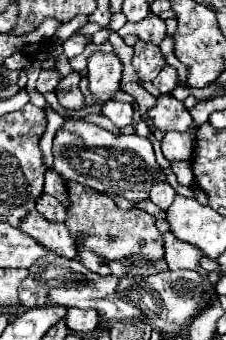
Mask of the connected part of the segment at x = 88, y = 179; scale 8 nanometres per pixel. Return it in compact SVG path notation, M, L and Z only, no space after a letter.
M65 119L53 139L53 169L63 181L75 181L87 185L99 193L115 195L121 191L151 191L155 181L165 181L165 175L155 163L155 151L151 141L137 135L113 137L109 131L95 123Z

